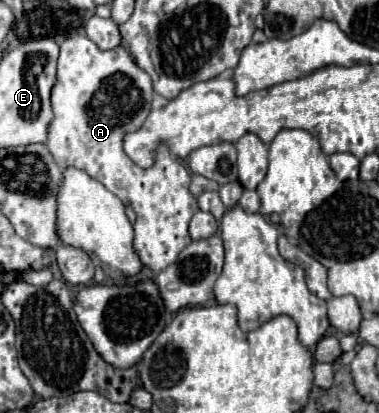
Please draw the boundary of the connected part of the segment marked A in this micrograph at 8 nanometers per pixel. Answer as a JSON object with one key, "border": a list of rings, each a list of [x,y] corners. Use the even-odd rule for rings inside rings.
{"border":[[[76,35],[60,45],[56,83],[50,99],[54,119],[48,127],[46,147],[54,161],[62,169],[76,167],[86,171],[136,213],[134,251],[144,267],[160,273],[190,245],[188,223],[198,211],[198,203],[188,189],[192,175],[170,155],[164,143],[158,145],[154,165],[148,169],[138,167],[122,149],[124,135],[138,131],[150,113],[150,75],[134,63],[124,45],[102,51],[86,35]]]}

